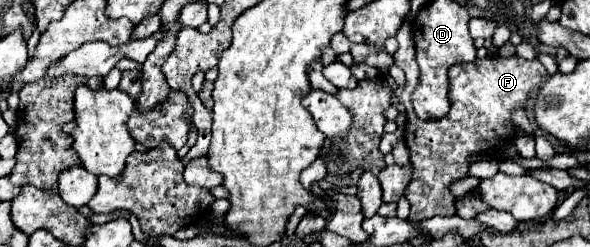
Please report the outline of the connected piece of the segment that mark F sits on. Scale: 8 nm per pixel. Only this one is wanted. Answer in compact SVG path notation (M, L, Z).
M405 22L397 36L399 50L395 52L395 64L403 68L407 76L401 102L407 108L405 124L405 144L411 152L413 178L405 190L405 198L411 204L411 220L425 220L429 216L453 216L455 196L451 194L451 184L459 178L465 178L471 166L471 156L493 150L493 144L509 144L511 134L507 126L511 124L511 114L515 108L525 108L533 86L541 86L549 74L545 66L533 58L525 60L519 56L503 58L499 54L477 58L469 64L453 64L449 68L449 102L451 110L441 120L419 120L411 106L411 94L417 86L417 60L413 50L411 24Z

